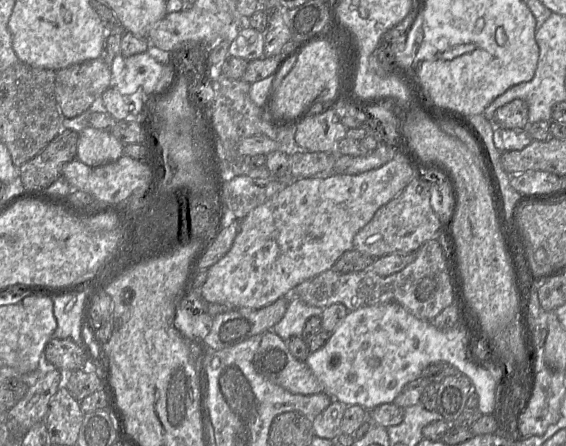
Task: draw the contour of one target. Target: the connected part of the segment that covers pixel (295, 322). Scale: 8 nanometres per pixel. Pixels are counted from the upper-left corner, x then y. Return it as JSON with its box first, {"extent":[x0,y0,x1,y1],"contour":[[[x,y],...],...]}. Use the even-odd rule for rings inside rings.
{"extent":[271,298,323,341],"contour":[[[288,298],[288,308],[283,318],[271,329],[284,341],[300,337],[307,320],[313,316],[321,317],[323,308],[306,304],[300,298]]]}

